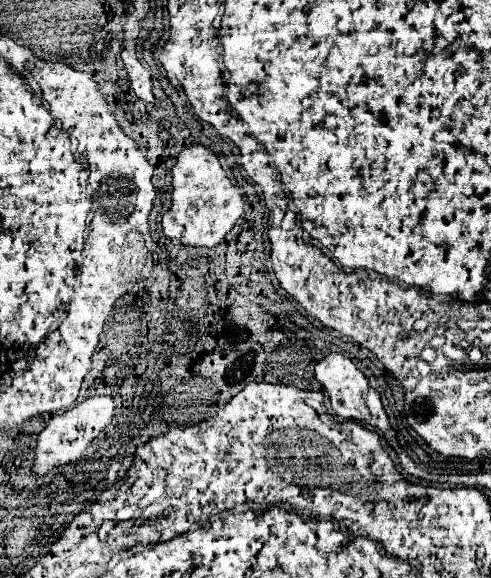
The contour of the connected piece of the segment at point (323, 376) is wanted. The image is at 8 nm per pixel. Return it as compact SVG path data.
M329 354L325 356L321 362L317 362L315 366L315 378L323 384L323 388L329 394L331 406L337 412L339 418L345 420L357 420L363 422L367 426L377 426L377 432L383 434L385 438L389 434L393 434L393 428L389 424L389 416L385 414L385 408L381 404L381 396L375 388L371 388L369 380L365 378L365 374L353 364L351 358L343 356L343 354Z

